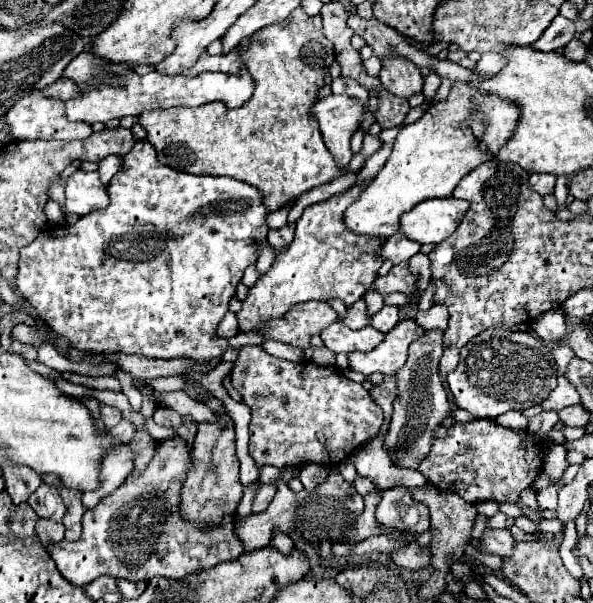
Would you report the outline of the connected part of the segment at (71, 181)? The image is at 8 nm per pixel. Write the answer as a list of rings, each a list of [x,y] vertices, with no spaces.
[[[77,170],[73,176],[67,178],[65,204],[63,204],[65,212],[85,216],[105,206],[107,206],[107,190],[101,184],[97,172]]]

